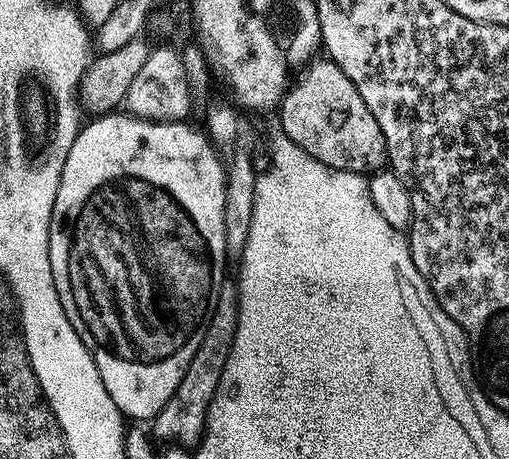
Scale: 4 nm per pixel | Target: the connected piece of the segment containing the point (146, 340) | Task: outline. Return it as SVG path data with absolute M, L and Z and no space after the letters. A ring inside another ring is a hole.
M115 111L109 115L98 115L90 126L79 128L70 150L66 153L66 162L60 165L58 190L50 216L50 262L52 263L52 279L56 291L60 295L60 303L64 307L64 315L72 323L76 335L86 345L92 355L96 367L100 371L100 379L112 395L112 403L122 412L123 418L135 417L135 422L153 419L184 379L192 357L200 347L201 339L209 325L212 306L216 300L216 283L227 276L228 266L225 257L224 207L226 177L218 157L214 154L215 146L201 132L189 129L186 123L155 123L139 121L129 115Z

